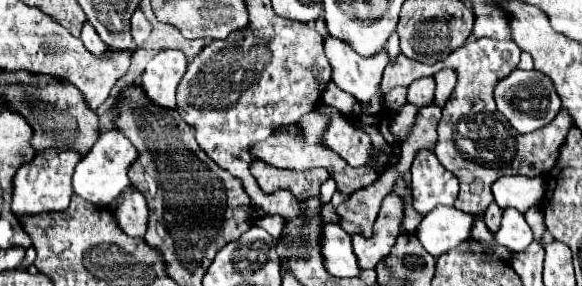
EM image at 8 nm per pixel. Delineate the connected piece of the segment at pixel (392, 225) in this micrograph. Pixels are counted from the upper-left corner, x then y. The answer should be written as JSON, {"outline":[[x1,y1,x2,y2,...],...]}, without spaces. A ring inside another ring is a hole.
{"outline":[[389,193,373,225,373,235,367,239,363,235,353,235,353,251,359,257,359,267,375,267,391,247,395,245,397,235,401,233,403,223,403,199,397,193]]}

